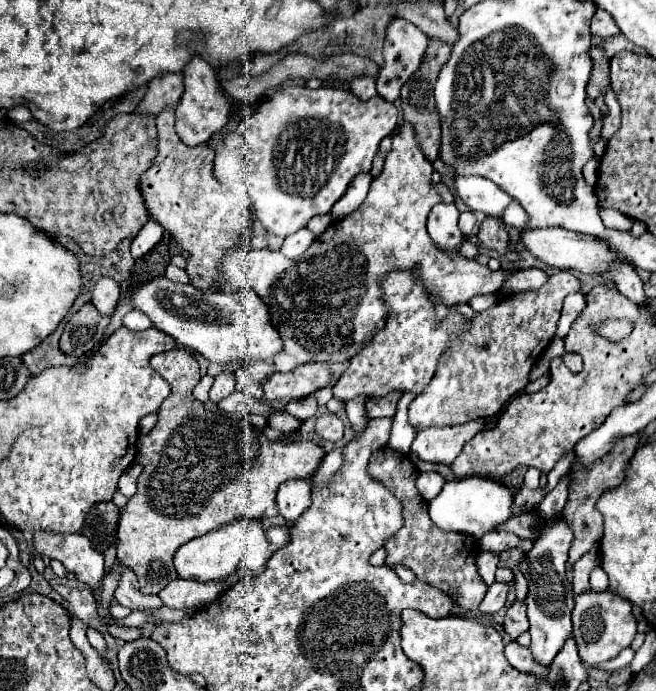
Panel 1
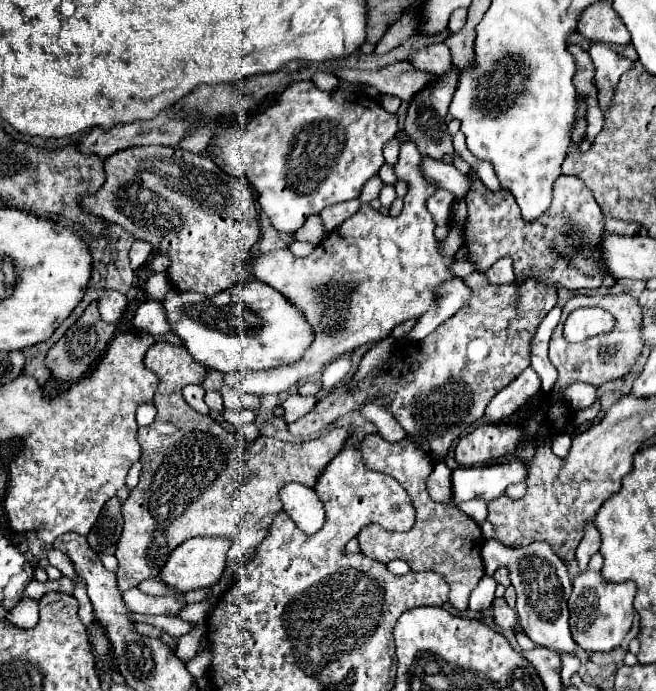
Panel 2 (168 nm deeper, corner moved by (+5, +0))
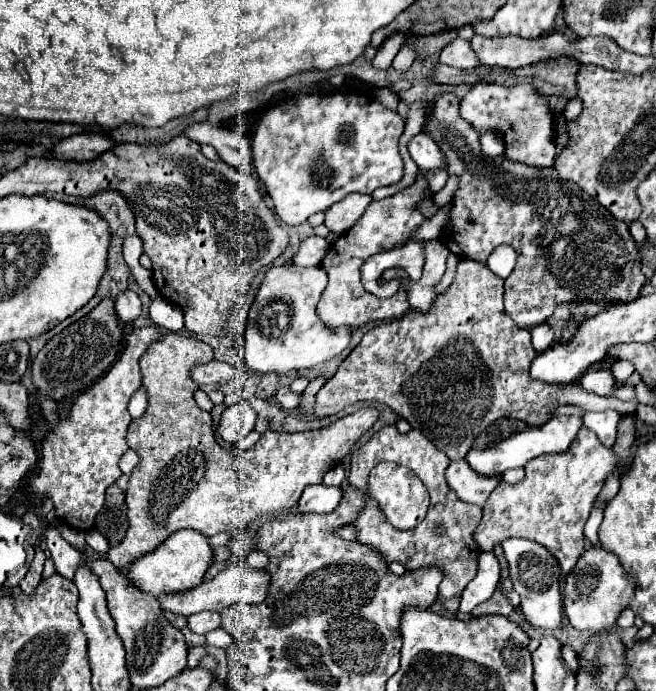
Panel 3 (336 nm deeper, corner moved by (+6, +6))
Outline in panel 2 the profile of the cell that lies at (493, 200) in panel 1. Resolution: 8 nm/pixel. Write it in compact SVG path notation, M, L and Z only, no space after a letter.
M424 157L422 173L424 173L424 177L426 177L428 183L434 183L436 187L450 191L458 199L464 199L466 193L472 187L470 173L460 173L450 163L442 163L442 161L434 161L434 159Z

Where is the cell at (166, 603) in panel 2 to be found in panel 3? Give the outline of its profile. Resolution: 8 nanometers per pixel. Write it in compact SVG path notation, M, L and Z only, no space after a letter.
M235 563L235 565L221 569L211 581L201 583L195 589L189 589L185 593L161 595L159 603L161 603L161 609L181 613L181 615L193 615L193 613L199 613L205 609L223 611L225 607L229 607L233 603L261 603L267 597L269 581L271 581L271 577L263 569L251 569L251 567L245 567L243 563Z

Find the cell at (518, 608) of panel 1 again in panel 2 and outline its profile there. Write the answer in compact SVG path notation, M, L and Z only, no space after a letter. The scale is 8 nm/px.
M496 599L494 601L494 621L498 627L502 629L516 629L518 627L518 617L516 611L508 607L506 599Z

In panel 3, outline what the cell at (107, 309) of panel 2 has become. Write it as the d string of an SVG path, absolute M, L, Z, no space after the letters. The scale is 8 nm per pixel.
M125 291L121 293L117 299L115 299L115 309L117 309L117 317L123 321L123 323L133 323L143 307L141 307L141 299L137 297L137 293L133 291Z

